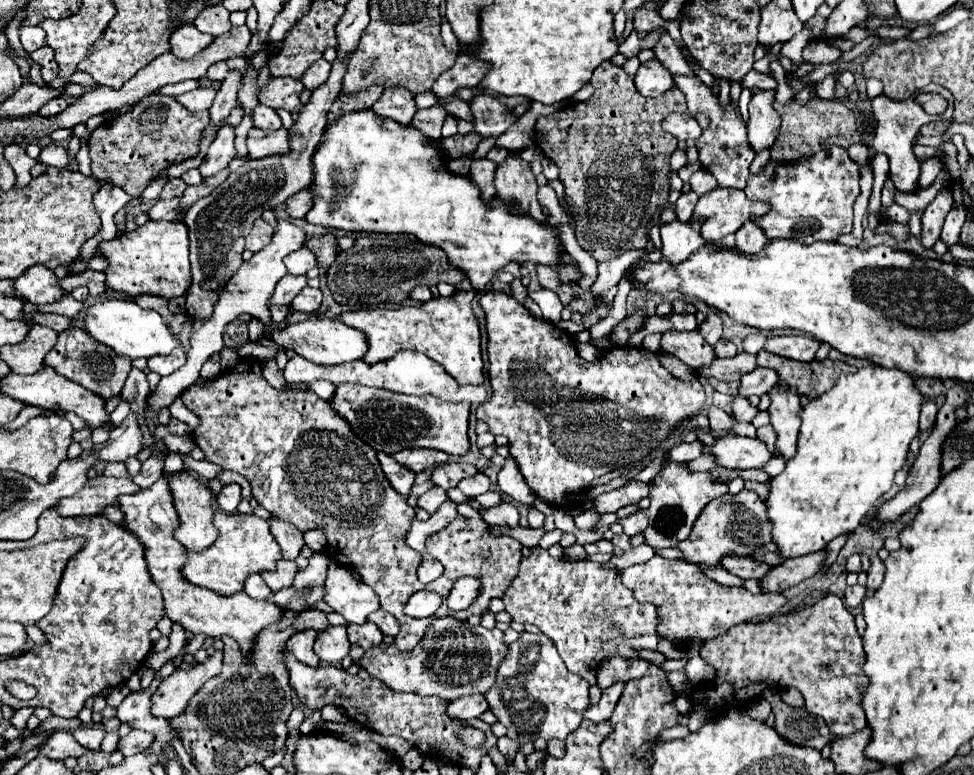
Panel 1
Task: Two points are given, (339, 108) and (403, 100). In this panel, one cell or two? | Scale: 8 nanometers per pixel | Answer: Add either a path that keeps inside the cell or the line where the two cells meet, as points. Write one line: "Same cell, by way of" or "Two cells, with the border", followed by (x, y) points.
Two cells, with the border (371, 109), (371, 107), (374, 105), (374, 102), (376, 102), (376, 100), (380, 98), (382, 92), (385, 89)

